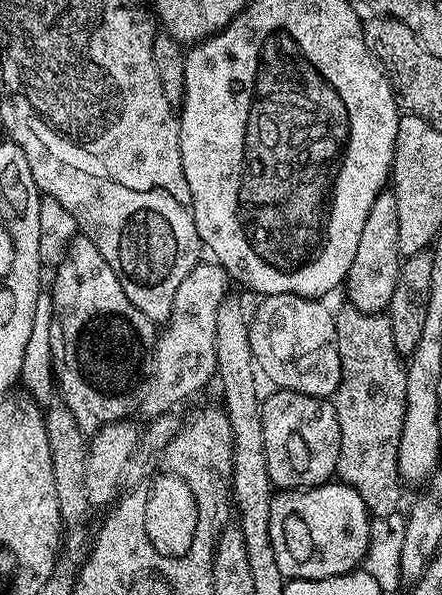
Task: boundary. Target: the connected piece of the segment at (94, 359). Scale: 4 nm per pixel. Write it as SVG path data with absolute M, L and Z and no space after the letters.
M76 235L72 239L71 245L67 249L66 257L63 258L54 273L55 282L49 286L49 292L52 297L52 323L49 326L49 346L52 347L52 367L54 369L54 378L57 382L57 393L64 403L68 405L73 419L76 420L84 434L94 435L106 424L130 418L132 416L130 413L137 409L137 397L134 397L131 392L139 384L142 386L148 380L154 366L157 325L156 322L148 319L141 311L137 311L137 307L133 307L133 303L129 303L129 295L125 295L125 291L121 287L121 279L117 279L113 267L109 267L109 263L105 263L105 255L101 255L101 251L97 251L97 247L88 237Z

